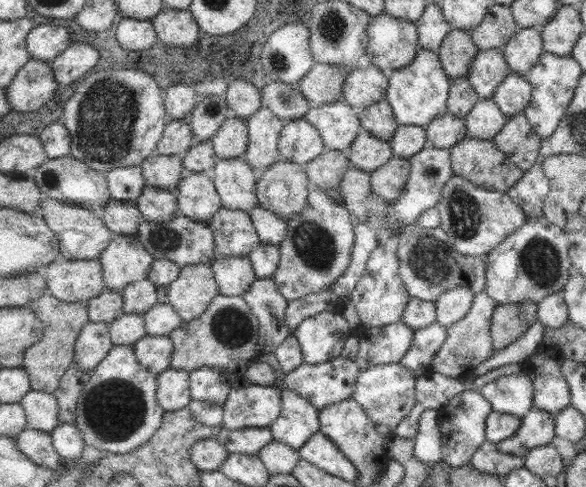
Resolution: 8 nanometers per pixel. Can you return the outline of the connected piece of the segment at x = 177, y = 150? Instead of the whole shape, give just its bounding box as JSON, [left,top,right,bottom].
[158,120,197,156]

